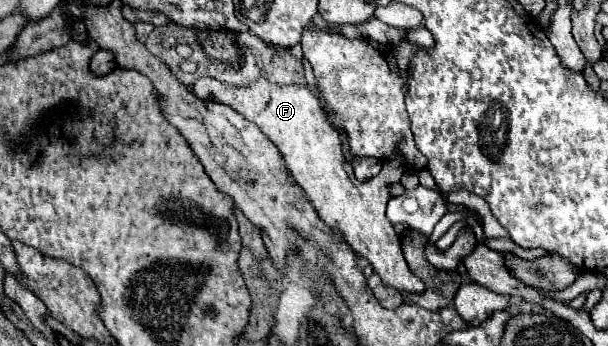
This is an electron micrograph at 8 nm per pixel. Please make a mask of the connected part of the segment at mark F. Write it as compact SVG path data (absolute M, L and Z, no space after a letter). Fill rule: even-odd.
M200 77L194 82L192 90L200 100L232 106L246 120L254 122L278 146L290 176L306 192L318 216L330 228L336 228L344 234L344 240L350 244L350 248L354 248L356 254L372 264L374 272L386 286L410 294L424 292L422 280L410 272L404 260L400 236L386 218L390 184L400 182L402 174L406 172L406 164L398 156L386 160L384 168L374 180L356 180L352 164L348 164L344 158L340 134L330 126L330 122L326 122L322 106L310 88L266 84L266 80L262 80L262 84L254 84L254 88L234 88L211 77Z

